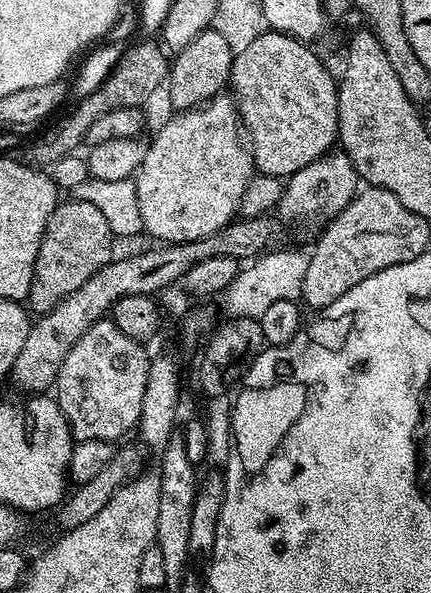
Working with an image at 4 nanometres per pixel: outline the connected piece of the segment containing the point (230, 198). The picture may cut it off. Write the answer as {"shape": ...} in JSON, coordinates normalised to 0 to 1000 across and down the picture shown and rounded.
{"shape":[[[513,160],[492,165],[478,177],[466,177],[459,184],[411,189],[408,197],[399,197],[362,224],[362,233],[350,233],[339,268],[329,268],[325,287],[316,290],[311,300],[316,320],[320,322],[320,352],[325,356],[325,373],[332,391],[346,393],[353,400],[364,400],[371,410],[415,410],[420,406],[448,406],[462,400],[485,400],[497,396],[515,383],[524,383],[557,358],[557,344],[575,320],[575,310],[589,297],[589,273],[585,270],[585,253],[571,243],[568,226],[561,223],[561,206],[557,197],[538,197],[538,189],[548,185],[548,172],[536,162]]]}

